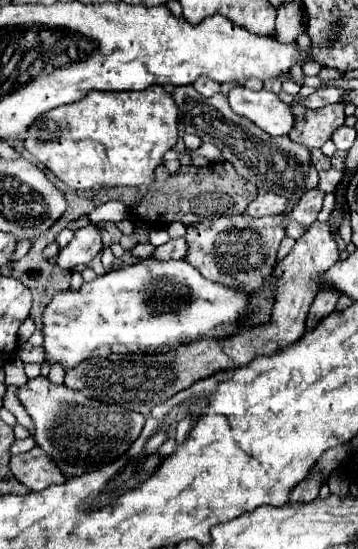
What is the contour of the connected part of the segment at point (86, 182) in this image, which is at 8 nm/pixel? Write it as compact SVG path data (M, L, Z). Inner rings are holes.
M150 86L140 92L116 92L104 94L92 90L80 102L72 106L60 106L48 114L36 118L34 126L26 132L26 150L46 166L56 178L60 178L72 190L92 190L100 186L144 186L152 182L152 172L162 164L164 154L178 140L178 108L174 98L162 86Z

